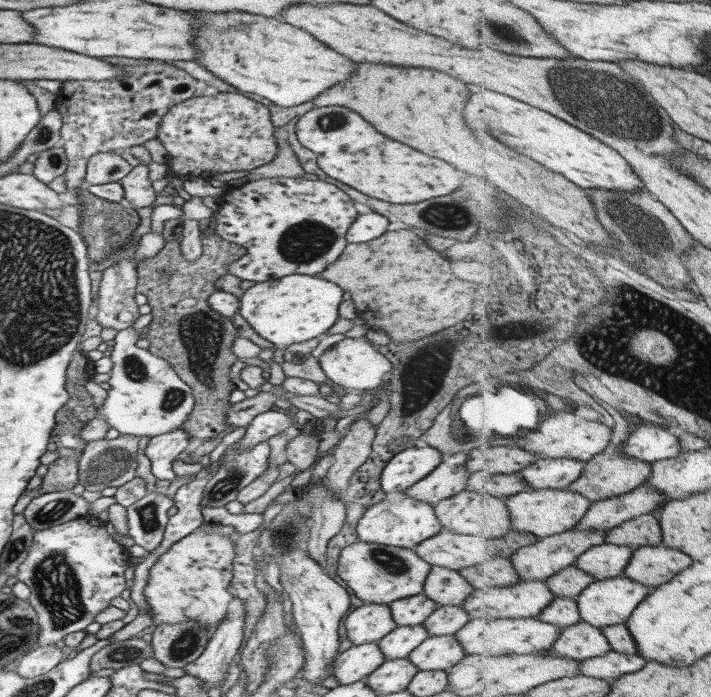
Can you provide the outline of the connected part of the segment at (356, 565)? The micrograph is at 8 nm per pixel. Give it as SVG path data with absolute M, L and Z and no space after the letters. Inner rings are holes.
M356 541L339 552L336 572L363 604L389 604L394 600L421 593L430 567L430 564L407 548Z

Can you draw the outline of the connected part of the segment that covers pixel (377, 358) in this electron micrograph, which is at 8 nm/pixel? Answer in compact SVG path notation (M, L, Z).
M344 337L341 341L325 349L318 358L318 364L326 376L327 381L342 386L347 392L375 392L376 386L386 381L391 370L391 363L381 355L378 349L371 345L371 341L360 338Z

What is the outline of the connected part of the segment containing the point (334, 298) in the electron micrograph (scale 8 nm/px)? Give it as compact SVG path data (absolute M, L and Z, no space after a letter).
M295 275L255 283L243 291L238 313L261 338L276 348L288 350L291 344L320 338L338 319L343 290L321 277Z

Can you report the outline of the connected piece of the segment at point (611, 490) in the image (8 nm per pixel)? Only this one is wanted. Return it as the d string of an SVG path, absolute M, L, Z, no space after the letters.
M591 393L591 396L593 396L595 402L613 416L613 420L615 420L615 426L612 428L613 436L611 436L611 442L605 451L599 455L595 455L595 458L586 461L586 467L584 468L582 477L571 484L568 489L587 496L594 504L598 500L627 494L627 492L632 492L635 488L644 484L652 476L653 464L623 453L624 443L631 433L627 420L615 408L600 400L594 393Z

